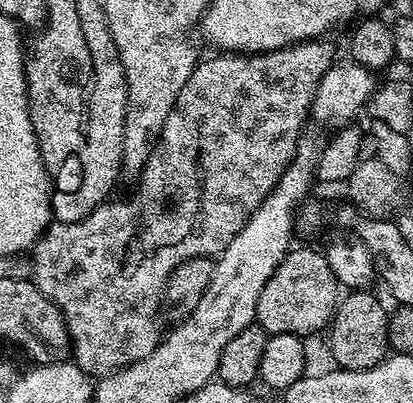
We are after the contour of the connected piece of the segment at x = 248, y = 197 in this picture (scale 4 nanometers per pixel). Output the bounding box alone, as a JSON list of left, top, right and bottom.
[31,38,334,306]

